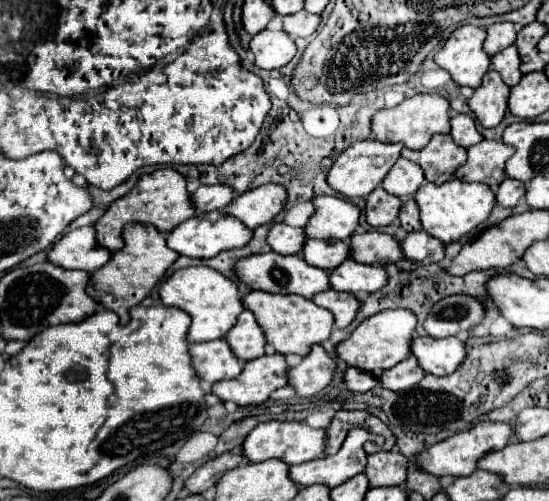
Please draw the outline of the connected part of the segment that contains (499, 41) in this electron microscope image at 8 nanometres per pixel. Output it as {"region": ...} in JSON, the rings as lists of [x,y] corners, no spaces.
{"region":[[[494,23],[488,27],[488,37],[484,49],[488,55],[496,55],[516,41],[516,25],[514,23]]]}

